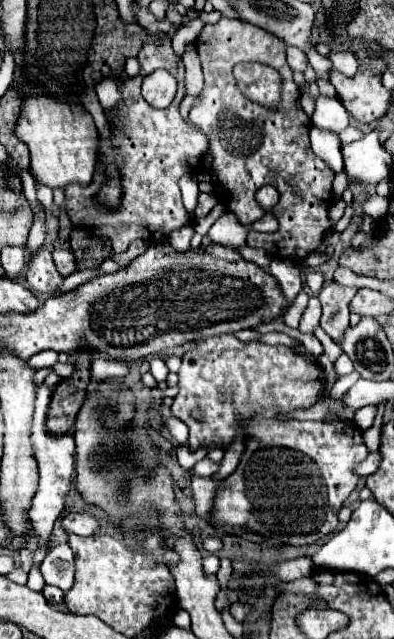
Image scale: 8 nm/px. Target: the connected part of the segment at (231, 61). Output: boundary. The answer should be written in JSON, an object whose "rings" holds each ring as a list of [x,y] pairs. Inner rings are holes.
{"rings":[[[222,17],[216,25],[206,25],[194,45],[204,69],[204,91],[202,99],[190,111],[190,121],[194,127],[202,129],[210,141],[214,155],[212,183],[218,201],[226,211],[234,213],[242,225],[250,225],[266,215],[254,201],[256,189],[274,185],[280,193],[280,201],[274,205],[272,215],[280,227],[274,233],[250,231],[248,245],[274,253],[274,257],[280,259],[304,259],[322,243],[324,233],[332,227],[328,205],[332,199],[334,173],[310,149],[310,119],[298,107],[300,89],[292,81],[292,69],[286,65],[286,43],[260,27]],[[238,61],[266,63],[280,71],[282,105],[276,111],[250,103],[236,89],[232,67]]]}

